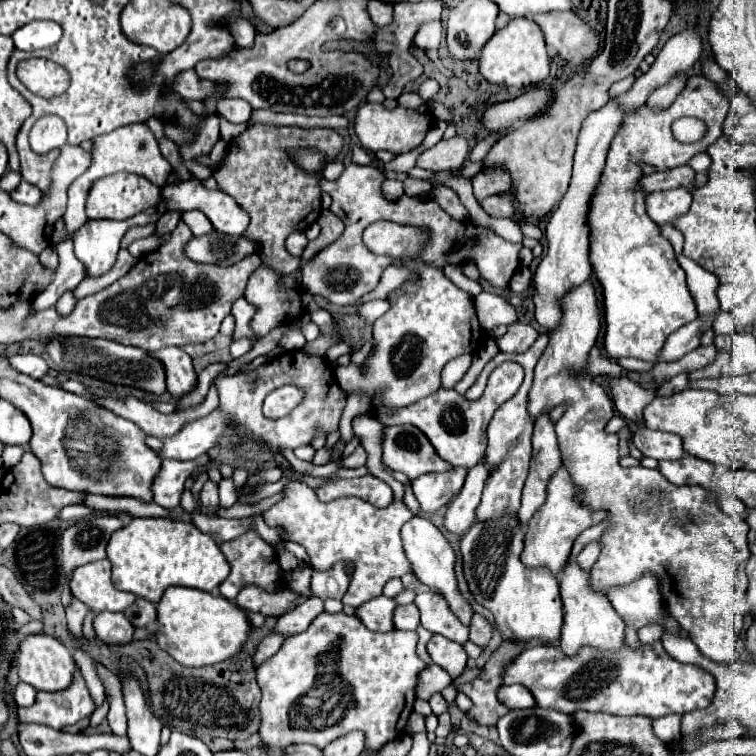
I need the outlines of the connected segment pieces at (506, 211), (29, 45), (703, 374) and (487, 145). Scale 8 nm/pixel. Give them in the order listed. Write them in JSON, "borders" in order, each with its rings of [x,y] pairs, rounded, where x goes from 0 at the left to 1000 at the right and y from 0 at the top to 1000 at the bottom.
{"borders":[[[[647,259],[636,267],[639,278],[647,283],[647,286],[663,286],[663,288],[673,288],[679,286],[684,278],[681,278],[681,270],[676,267],[673,259]]],[[[46,26],[17,42],[17,56],[22,66],[54,66],[67,63],[81,53],[81,34],[65,26]]],[[[948,480],[939,481],[931,487],[919,489],[911,493],[911,505],[914,503],[923,503],[927,500],[952,500],[954,484]]],[[[649,177],[646,184],[632,187],[620,204],[620,210],[624,214],[635,213],[646,204],[647,198],[660,183],[668,177]]]]}

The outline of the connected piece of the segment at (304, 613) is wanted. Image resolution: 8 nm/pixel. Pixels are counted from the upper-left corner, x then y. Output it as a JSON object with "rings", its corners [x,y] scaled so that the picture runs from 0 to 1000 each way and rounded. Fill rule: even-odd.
{"rings":[[[406,794],[406,796],[401,796],[398,802],[393,802],[388,810],[372,815],[372,817],[366,820],[361,836],[364,836],[364,839],[372,839],[372,841],[377,841],[377,844],[390,841],[390,839],[401,836],[401,833],[411,825],[411,820],[414,820],[417,815],[422,815],[425,810],[427,810],[427,796],[425,796],[425,794]]]}

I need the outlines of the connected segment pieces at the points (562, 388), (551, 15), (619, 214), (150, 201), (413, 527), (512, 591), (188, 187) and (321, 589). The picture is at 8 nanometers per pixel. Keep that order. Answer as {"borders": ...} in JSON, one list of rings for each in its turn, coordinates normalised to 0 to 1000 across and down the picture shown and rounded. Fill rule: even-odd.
{"borders":[[[[776,370],[774,378],[766,378],[761,386],[753,386],[745,397],[745,426],[742,434],[726,444],[726,458],[713,474],[708,484],[708,500],[698,522],[698,546],[709,554],[718,542],[737,540],[747,534],[747,545],[734,561],[737,585],[742,595],[742,611],[750,619],[758,640],[766,646],[763,661],[776,667],[782,675],[798,675],[800,690],[806,690],[806,698],[800,706],[790,714],[795,720],[792,743],[782,751],[782,780],[800,786],[808,775],[829,775],[856,757],[861,757],[872,770],[872,783],[877,791],[877,799],[882,810],[901,825],[903,833],[909,833],[917,852],[925,857],[925,862],[948,876],[962,878],[975,873],[975,857],[972,857],[972,841],[959,820],[962,807],[978,786],[978,780],[985,780],[988,762],[985,762],[985,746],[993,738],[993,728],[988,720],[988,701],[991,696],[985,688],[964,685],[956,675],[951,675],[951,659],[930,646],[930,643],[893,643],[882,632],[872,627],[872,622],[861,619],[824,619],[819,614],[816,601],[816,585],[819,579],[813,574],[800,574],[800,561],[811,550],[811,534],[806,521],[795,508],[790,508],[784,500],[774,495],[779,466],[790,452],[792,442],[792,407],[790,407],[790,392]]],[[[755,13],[708,19],[705,26],[718,40],[724,61],[755,85],[776,85],[790,66],[787,42]]],[[[911,101],[906,119],[885,143],[872,146],[851,138],[829,148],[824,167],[808,188],[792,249],[776,280],[776,299],[782,307],[779,347],[798,381],[798,463],[808,476],[837,471],[866,479],[882,444],[922,421],[917,392],[909,384],[906,362],[893,341],[888,320],[874,312],[872,299],[856,283],[853,265],[858,254],[848,246],[848,235],[856,230],[848,220],[858,217],[869,228],[877,228],[903,220],[914,206],[933,201],[935,193],[954,180],[964,140],[967,135],[951,124],[943,108],[930,101]],[[903,153],[917,153],[935,164],[935,177],[925,188],[901,190],[890,183],[888,161]]],[[[159,228],[139,235],[131,235],[123,241],[115,270],[112,270],[112,283],[118,291],[168,291],[194,275],[205,275],[213,267],[213,249],[202,246],[194,235],[176,229]]],[[[546,683],[530,701],[530,714],[533,714],[533,725],[536,733],[541,738],[541,743],[546,746],[546,754],[552,759],[552,765],[565,772],[567,778],[578,780],[594,799],[597,810],[607,817],[610,825],[620,828],[623,817],[626,817],[626,804],[623,799],[610,788],[607,778],[604,778],[604,767],[602,767],[602,728],[597,725],[594,714],[560,683]]],[[[684,683],[660,685],[657,690],[626,693],[612,709],[612,754],[623,786],[655,815],[663,847],[729,854],[742,844],[745,799],[739,791],[739,770],[724,754],[697,754],[687,743],[692,709]]],[[[261,235],[221,243],[216,249],[216,265],[221,278],[266,278],[284,304],[295,310],[319,310],[329,296],[327,280],[321,280],[306,259],[292,251],[271,249]]],[[[446,743],[446,749],[435,757],[414,757],[411,765],[411,788],[414,791],[440,791],[440,794],[451,794],[454,786],[459,783],[462,775],[462,762],[456,759],[456,749],[464,743]]]]}

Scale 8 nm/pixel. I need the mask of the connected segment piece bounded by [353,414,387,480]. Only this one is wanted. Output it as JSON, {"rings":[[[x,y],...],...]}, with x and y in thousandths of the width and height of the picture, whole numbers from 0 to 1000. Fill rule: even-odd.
{"rings":[[[483,548],[467,553],[467,571],[478,582],[483,598],[488,601],[483,616],[493,630],[501,630],[507,635],[512,635],[512,622],[509,614],[504,611],[504,587],[507,587],[504,577],[509,577],[509,566],[512,563],[507,558],[496,558],[496,553]]]}

